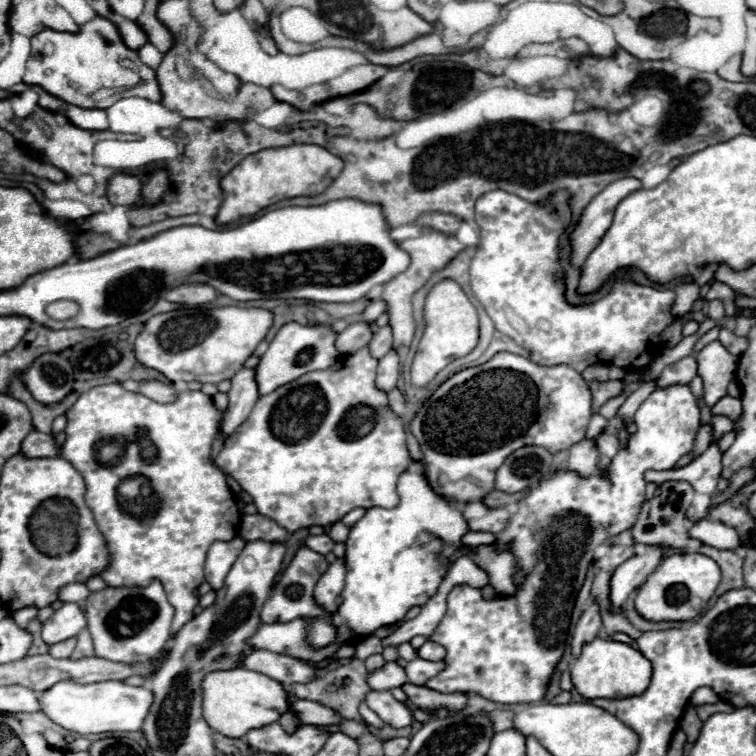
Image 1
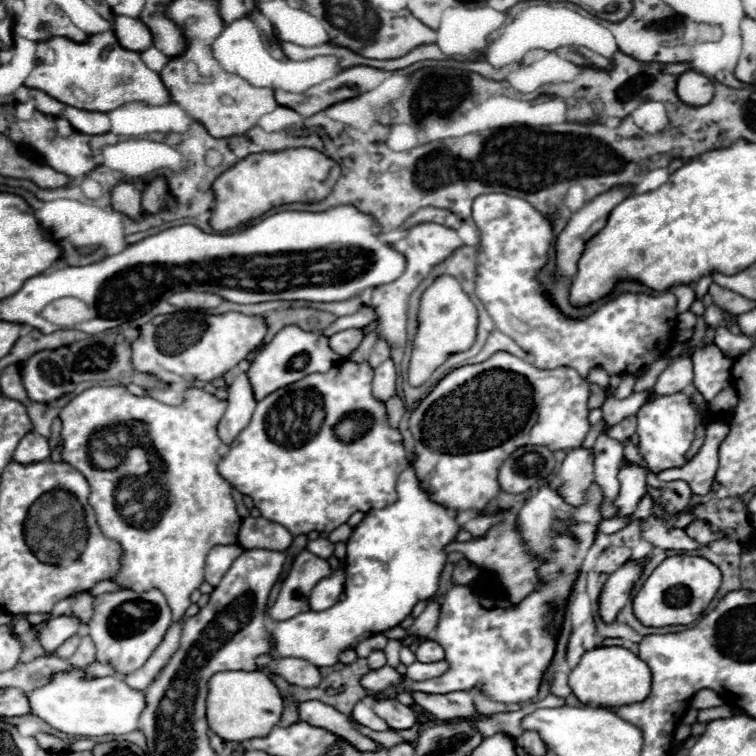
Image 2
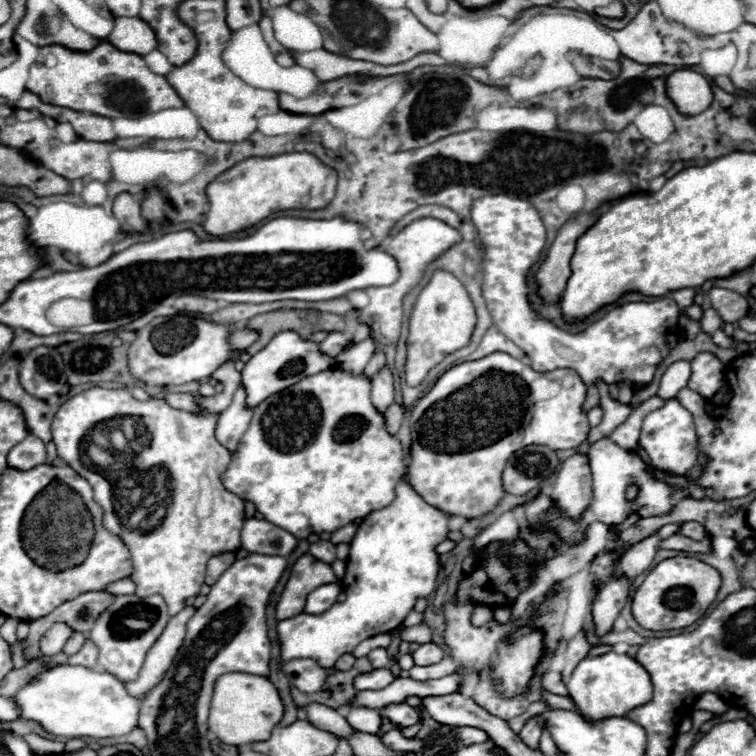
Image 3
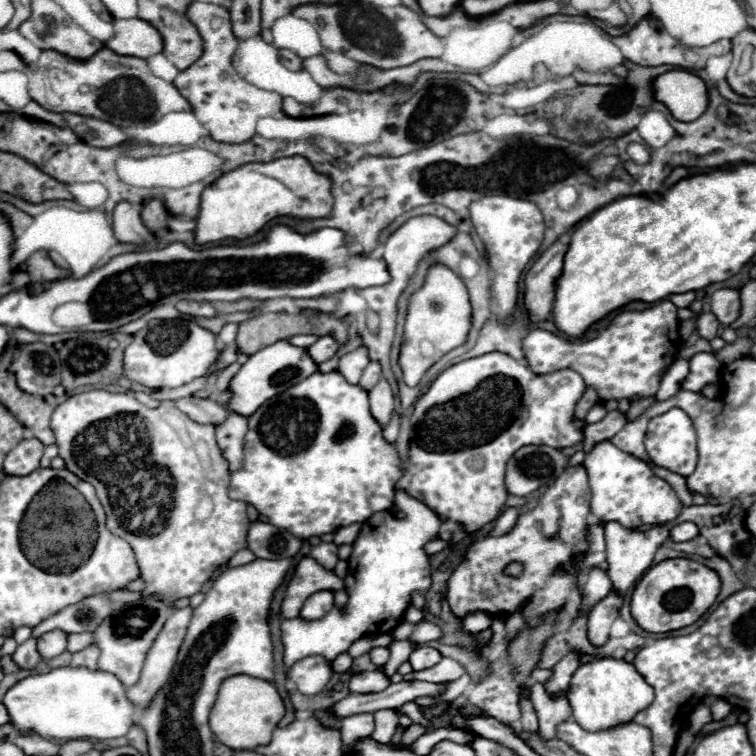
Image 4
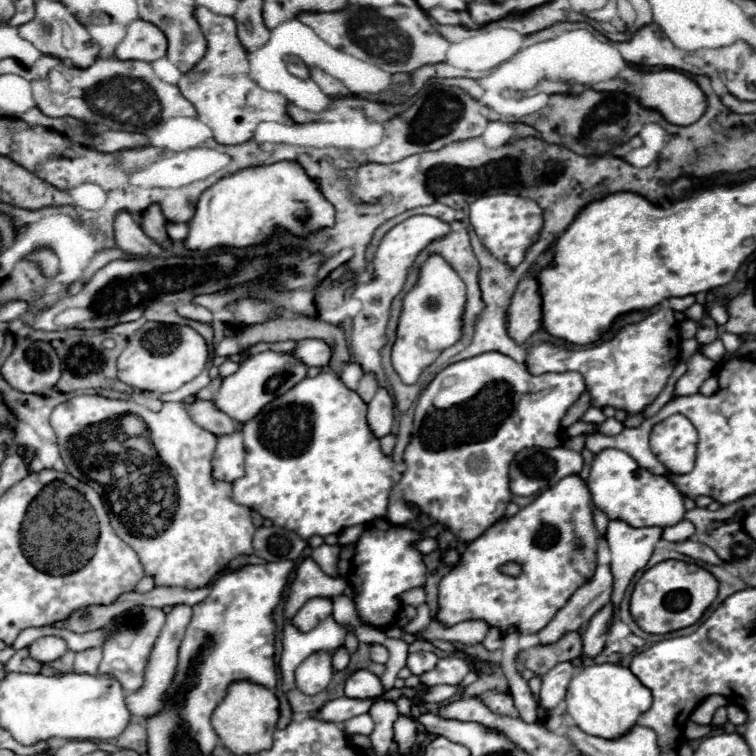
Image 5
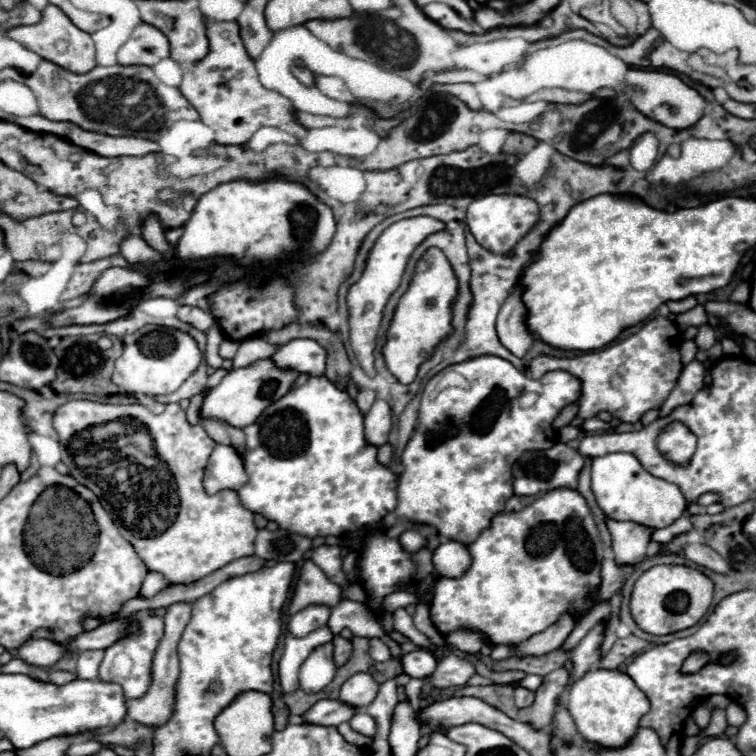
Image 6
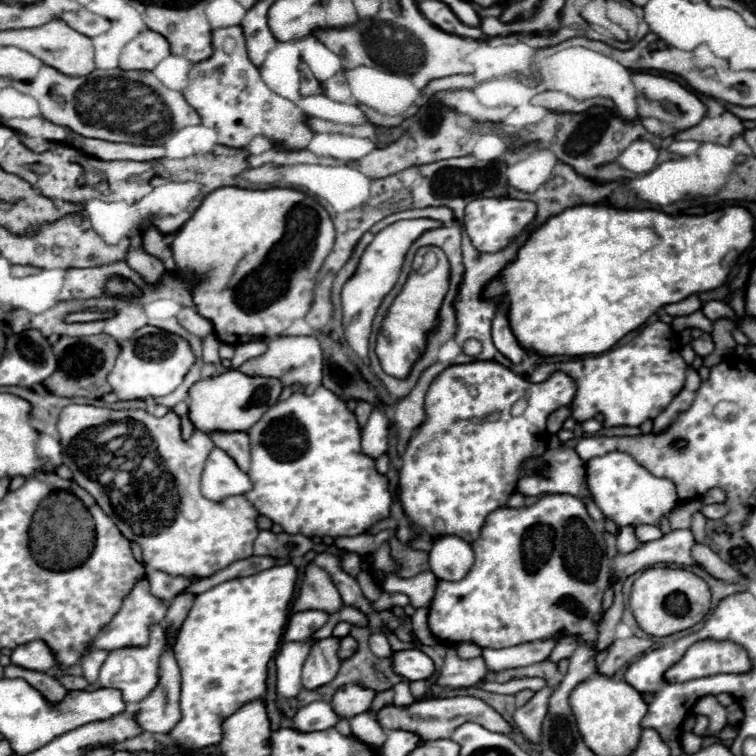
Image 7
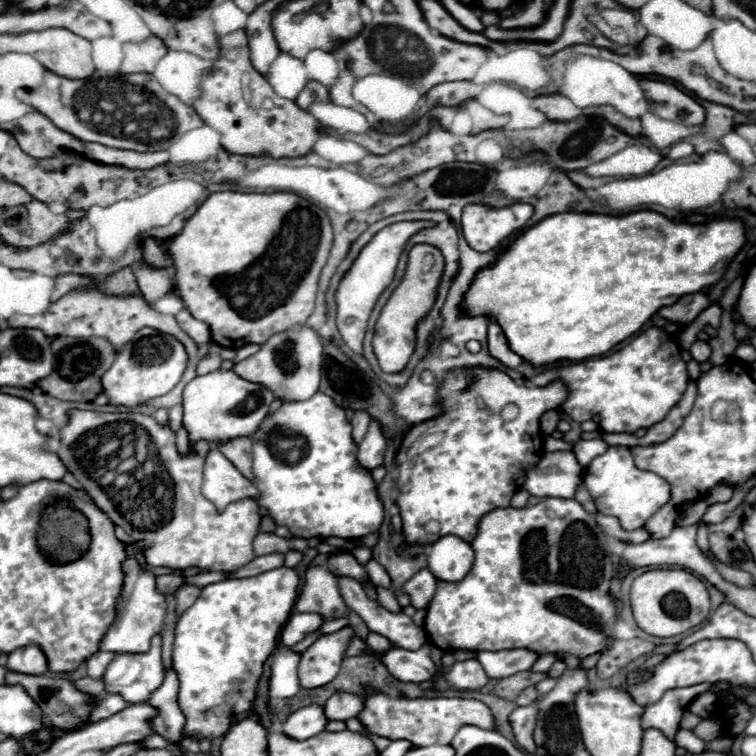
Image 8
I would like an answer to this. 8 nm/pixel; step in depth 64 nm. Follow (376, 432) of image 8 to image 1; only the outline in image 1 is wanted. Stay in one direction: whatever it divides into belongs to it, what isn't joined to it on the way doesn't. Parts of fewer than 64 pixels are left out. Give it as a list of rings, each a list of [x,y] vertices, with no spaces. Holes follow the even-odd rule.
[[[390,350],[380,362],[378,362],[378,376],[376,376],[376,388],[382,392],[390,392],[398,382],[398,356],[394,350]]]

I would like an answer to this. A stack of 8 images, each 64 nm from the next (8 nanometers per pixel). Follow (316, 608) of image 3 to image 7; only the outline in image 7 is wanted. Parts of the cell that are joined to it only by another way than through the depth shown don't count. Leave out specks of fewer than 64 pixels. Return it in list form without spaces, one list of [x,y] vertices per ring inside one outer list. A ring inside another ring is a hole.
[[[308,610],[308,612],[294,612],[288,620],[284,640],[286,642],[302,642],[308,640],[310,634],[318,628],[322,628],[328,622],[328,614],[320,610]]]

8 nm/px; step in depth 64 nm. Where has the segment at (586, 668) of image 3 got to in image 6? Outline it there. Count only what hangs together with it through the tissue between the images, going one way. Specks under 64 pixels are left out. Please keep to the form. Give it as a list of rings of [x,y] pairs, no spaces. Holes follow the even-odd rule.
[[[592,670],[580,680],[576,680],[568,688],[568,712],[572,714],[578,732],[596,748],[622,748],[626,746],[632,736],[638,732],[638,722],[640,718],[648,712],[648,698],[632,680],[628,680],[628,674],[618,672],[618,670]]]

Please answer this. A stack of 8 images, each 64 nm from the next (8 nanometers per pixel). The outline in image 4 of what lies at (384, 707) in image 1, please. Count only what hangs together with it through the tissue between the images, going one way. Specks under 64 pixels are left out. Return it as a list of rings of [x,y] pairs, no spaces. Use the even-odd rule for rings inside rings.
[[[408,702],[408,704],[404,704],[398,712],[406,712],[406,714],[416,722],[416,724],[422,724],[422,726],[426,726],[426,728],[428,728],[428,726],[434,726],[434,720],[426,718],[416,702]]]

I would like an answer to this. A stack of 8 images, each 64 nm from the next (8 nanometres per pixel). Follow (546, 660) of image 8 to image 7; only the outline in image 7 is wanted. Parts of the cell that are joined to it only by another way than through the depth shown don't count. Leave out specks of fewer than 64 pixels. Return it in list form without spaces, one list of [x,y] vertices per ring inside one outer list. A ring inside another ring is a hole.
[[[576,635],[567,636],[558,642],[551,652],[548,660],[551,662],[559,662],[562,659],[569,659],[578,647],[580,637]]]

